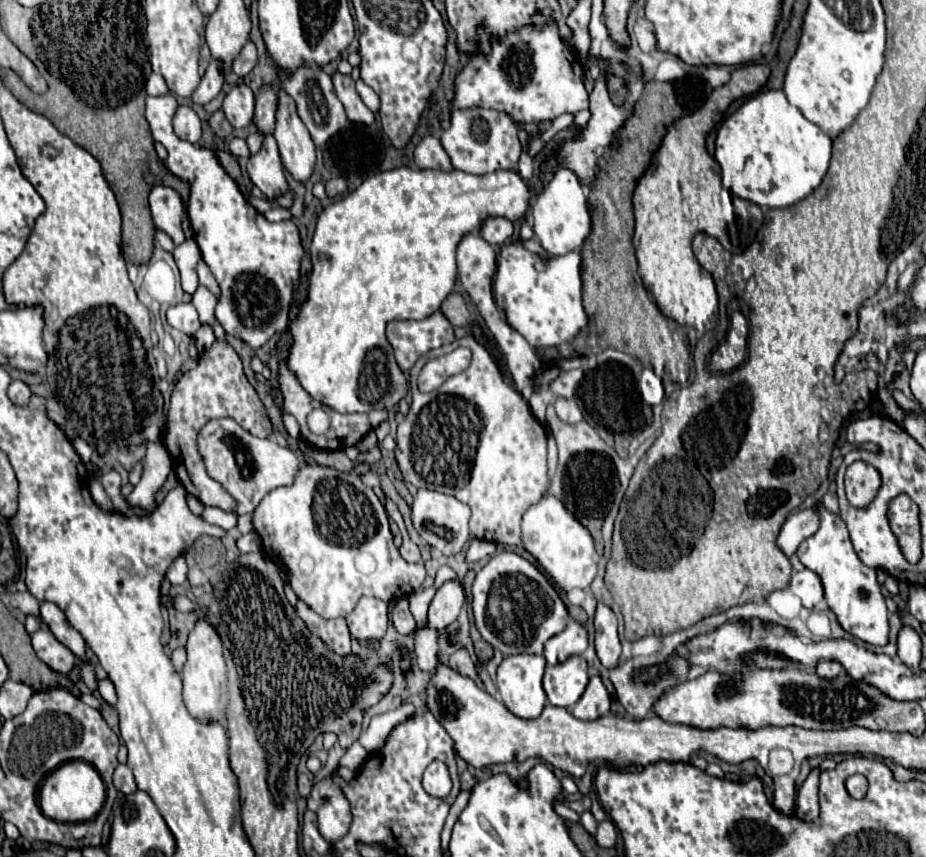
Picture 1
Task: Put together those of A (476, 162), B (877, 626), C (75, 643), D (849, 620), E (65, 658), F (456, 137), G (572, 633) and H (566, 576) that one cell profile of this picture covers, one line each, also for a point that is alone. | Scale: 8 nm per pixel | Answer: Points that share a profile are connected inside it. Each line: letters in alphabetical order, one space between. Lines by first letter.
A F
B D
C
E
G
H

